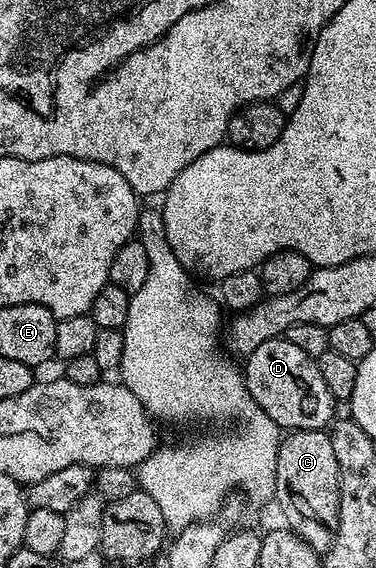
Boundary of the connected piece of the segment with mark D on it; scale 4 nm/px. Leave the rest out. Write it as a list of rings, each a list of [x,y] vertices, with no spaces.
[[[287,337],[270,338],[265,340],[265,344],[257,344],[255,351],[246,355],[245,362],[247,362],[247,366],[245,365],[247,387],[253,400],[257,400],[265,416],[269,416],[269,420],[276,422],[284,431],[327,430],[332,425],[336,417],[334,414],[337,399],[329,392],[324,378],[321,377],[318,361],[301,352],[301,348],[289,344]]]

